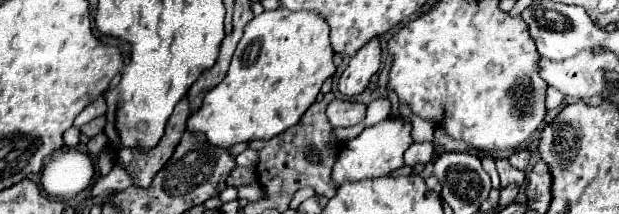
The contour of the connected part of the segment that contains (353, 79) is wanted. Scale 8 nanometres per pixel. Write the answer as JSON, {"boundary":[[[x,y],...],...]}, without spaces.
{"boundary":[[[380,37],[370,39],[348,63],[348,67],[344,69],[342,77],[338,79],[338,91],[342,95],[356,95],[362,93],[372,75],[378,71],[380,67]]]}

